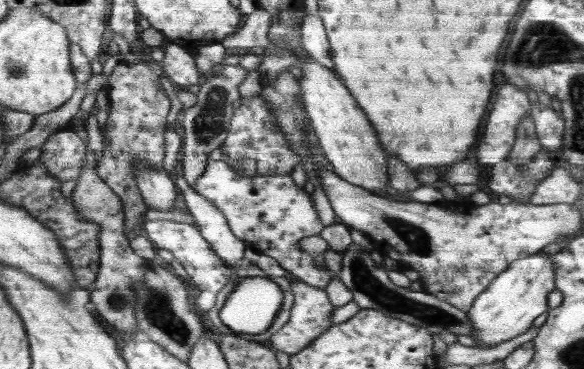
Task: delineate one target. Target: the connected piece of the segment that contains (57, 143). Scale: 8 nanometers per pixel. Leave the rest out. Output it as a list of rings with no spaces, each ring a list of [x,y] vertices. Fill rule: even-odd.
[[[62,128],[53,133],[40,147],[39,161],[45,165],[49,175],[57,177],[61,184],[69,179],[79,180],[79,171],[83,165],[86,144],[77,132],[70,128]]]

